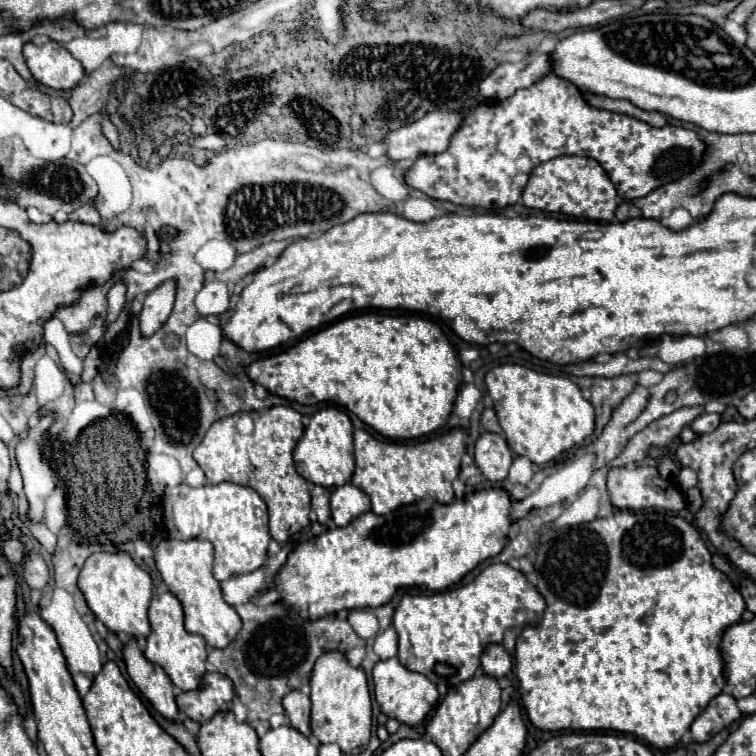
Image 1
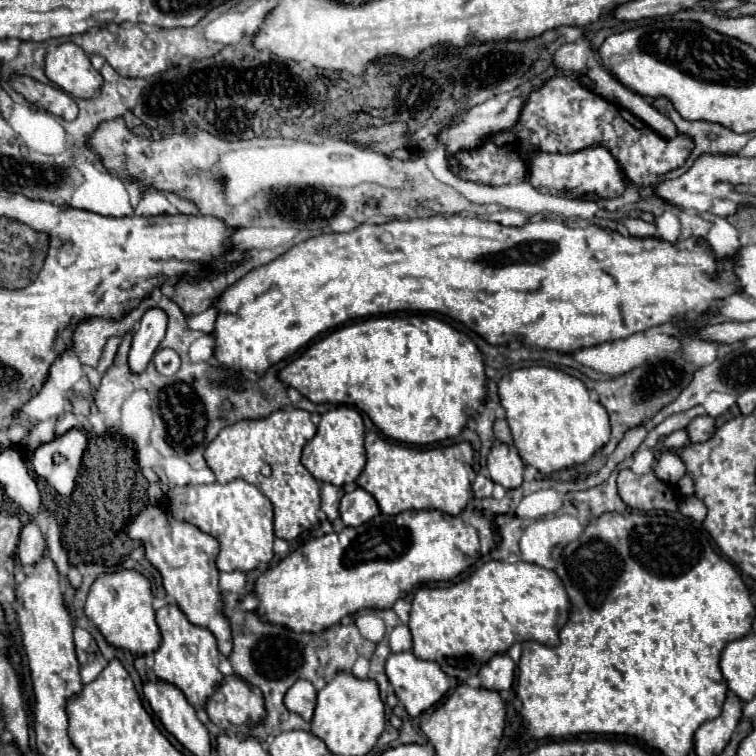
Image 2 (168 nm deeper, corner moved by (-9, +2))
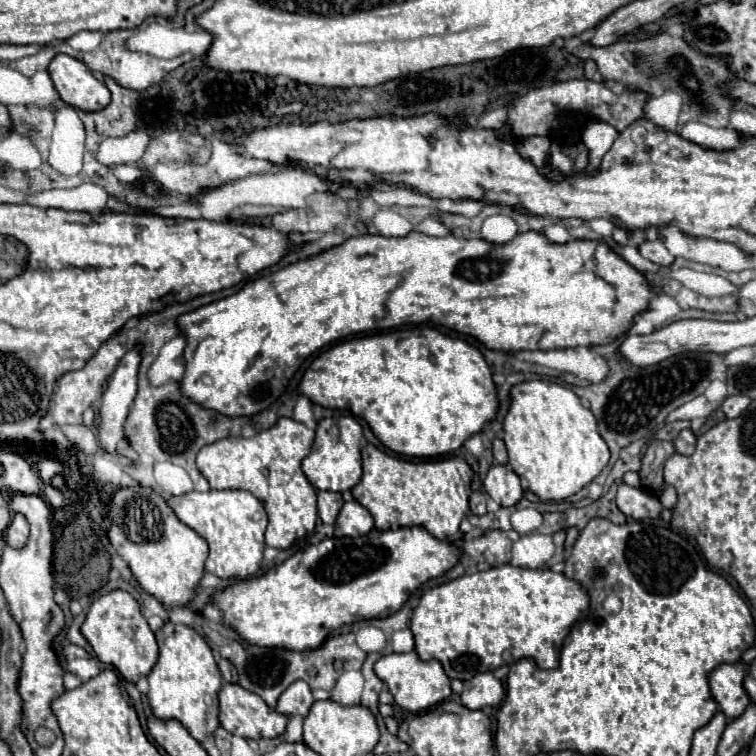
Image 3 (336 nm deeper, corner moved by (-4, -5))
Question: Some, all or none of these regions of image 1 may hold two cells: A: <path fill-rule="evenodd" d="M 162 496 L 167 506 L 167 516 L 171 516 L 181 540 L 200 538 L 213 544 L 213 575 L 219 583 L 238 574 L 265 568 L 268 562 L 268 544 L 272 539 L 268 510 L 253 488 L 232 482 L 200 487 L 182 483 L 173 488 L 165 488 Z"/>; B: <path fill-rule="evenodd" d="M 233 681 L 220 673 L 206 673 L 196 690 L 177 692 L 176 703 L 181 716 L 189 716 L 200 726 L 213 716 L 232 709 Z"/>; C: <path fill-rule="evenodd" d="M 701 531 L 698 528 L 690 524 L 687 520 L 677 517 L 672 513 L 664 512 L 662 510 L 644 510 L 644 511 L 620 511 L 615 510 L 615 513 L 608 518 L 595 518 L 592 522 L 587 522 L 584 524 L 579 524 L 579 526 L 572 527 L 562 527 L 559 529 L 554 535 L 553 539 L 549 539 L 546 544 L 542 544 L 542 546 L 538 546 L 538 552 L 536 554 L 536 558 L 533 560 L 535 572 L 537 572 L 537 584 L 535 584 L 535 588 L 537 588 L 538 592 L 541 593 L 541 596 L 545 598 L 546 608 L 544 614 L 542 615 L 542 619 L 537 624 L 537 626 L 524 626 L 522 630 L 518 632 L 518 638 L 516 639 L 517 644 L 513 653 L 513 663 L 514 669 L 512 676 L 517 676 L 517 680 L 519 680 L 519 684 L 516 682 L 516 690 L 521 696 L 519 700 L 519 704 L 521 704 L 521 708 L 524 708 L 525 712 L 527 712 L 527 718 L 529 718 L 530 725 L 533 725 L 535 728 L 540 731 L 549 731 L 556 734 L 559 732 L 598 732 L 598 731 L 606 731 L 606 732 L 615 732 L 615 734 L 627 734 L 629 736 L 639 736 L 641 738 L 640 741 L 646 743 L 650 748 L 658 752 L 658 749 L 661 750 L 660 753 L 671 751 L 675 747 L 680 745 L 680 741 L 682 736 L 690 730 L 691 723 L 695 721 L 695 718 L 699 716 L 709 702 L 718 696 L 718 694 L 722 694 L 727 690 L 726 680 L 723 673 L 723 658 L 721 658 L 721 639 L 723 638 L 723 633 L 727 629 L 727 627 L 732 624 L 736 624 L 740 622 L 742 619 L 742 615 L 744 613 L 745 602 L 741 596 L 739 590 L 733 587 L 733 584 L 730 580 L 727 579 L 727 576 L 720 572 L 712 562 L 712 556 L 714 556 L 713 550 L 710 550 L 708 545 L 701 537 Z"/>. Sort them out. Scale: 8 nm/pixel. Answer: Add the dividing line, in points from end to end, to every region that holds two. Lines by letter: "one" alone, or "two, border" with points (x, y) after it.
A: one
B: one
C: one

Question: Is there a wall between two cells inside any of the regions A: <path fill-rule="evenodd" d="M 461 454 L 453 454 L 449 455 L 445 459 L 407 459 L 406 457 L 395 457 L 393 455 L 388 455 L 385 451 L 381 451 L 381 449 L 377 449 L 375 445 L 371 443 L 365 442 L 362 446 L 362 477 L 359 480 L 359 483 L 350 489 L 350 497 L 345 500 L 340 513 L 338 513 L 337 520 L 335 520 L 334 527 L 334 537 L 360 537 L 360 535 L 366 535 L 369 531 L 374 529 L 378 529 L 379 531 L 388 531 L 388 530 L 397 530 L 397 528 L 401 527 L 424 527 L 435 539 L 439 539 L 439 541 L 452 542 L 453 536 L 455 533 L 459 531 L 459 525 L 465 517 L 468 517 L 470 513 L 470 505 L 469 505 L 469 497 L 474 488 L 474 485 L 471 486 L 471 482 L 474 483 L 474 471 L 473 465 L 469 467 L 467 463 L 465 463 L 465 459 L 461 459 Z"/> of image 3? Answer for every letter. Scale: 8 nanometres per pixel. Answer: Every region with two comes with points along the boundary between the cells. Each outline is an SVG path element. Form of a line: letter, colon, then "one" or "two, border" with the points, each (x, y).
A: two, border (350, 498), (356, 500), (372, 516), (374, 527)

